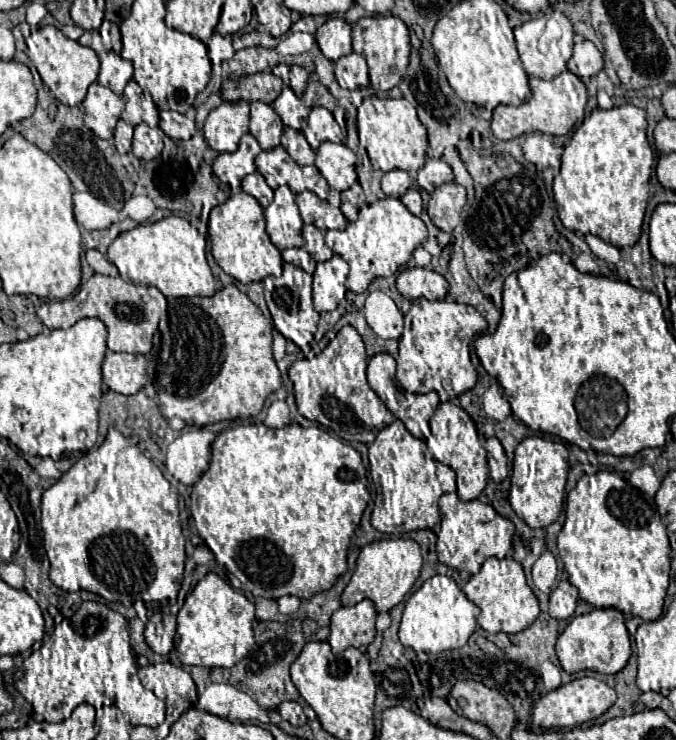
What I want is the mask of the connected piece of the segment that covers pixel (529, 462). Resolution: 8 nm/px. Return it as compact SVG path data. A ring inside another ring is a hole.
M526 437L514 451L512 463L512 485L508 501L518 517L522 517L528 527L548 527L554 523L564 505L564 487L568 475L568 449L562 443L546 441L540 437Z

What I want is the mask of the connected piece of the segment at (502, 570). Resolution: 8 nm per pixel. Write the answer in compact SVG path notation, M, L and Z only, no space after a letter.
M490 557L484 561L482 569L470 577L470 581L462 589L466 597L480 607L478 615L478 625L486 633L520 633L524 631L540 613L538 599L534 591L528 587L522 565L516 563L514 559L496 559Z

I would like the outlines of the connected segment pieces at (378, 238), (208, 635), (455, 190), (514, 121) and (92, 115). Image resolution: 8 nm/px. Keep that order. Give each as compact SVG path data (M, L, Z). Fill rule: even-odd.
M386 197L372 205L360 207L360 217L350 223L344 231L326 231L326 245L350 265L346 287L354 293L368 289L376 277L390 277L404 267L412 251L428 237L426 225L420 217L412 215L400 199Z
M208 573L186 597L178 611L176 643L174 649L184 665L198 667L232 667L244 659L254 645L252 635L254 603L250 603L240 591L220 579L216 573Z
M446 183L430 195L428 215L438 229L452 233L452 229L460 223L460 211L464 203L466 203L466 189L458 183Z
M564 71L555 77L554 81L530 77L530 89L532 89L532 97L528 103L522 103L518 107L498 105L494 109L494 117L492 117L494 137L514 139L522 133L534 133L534 131L558 137L558 135L566 135L574 127L574 123L583 118L584 109L588 102L588 91L580 77L576 77L570 71ZM572 83L576 83L576 87Z
M92 83L88 87L88 95L84 99L84 125L88 125L100 139L112 139L114 127L124 109L124 99L102 87L100 83Z

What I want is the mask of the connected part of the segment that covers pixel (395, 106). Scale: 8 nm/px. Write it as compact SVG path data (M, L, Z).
M366 97L358 107L358 133L360 145L368 151L372 165L380 171L404 169L404 171L418 171L426 159L426 127L416 117L416 109L402 97L402 99L380 99L380 97Z

